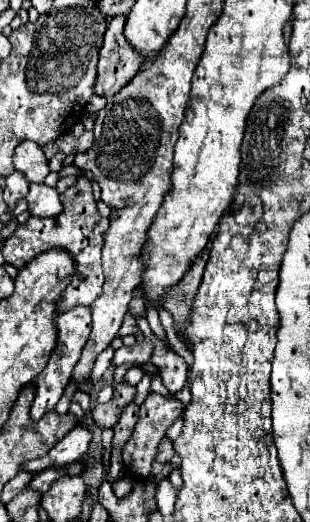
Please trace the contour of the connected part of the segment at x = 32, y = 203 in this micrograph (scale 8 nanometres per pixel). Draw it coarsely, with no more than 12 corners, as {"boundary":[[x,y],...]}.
{"boundary":[[29,184],[29,214],[51,218],[63,210],[59,192]]}

